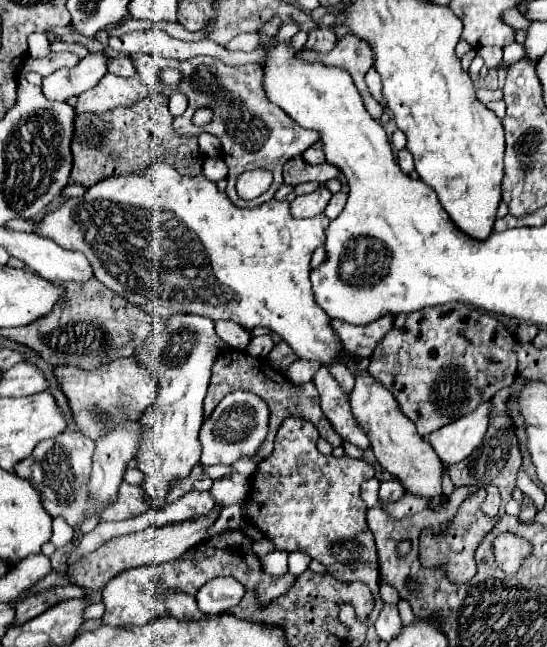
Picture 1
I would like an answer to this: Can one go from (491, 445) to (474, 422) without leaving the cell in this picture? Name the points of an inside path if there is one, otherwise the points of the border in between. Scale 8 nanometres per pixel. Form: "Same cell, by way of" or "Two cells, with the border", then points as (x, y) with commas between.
Two cells, with the border (449, 467), (452, 464), (461, 462), (464, 458), (468, 458), (482, 443), (484, 434), (486, 434), (488, 429), (491, 401)

